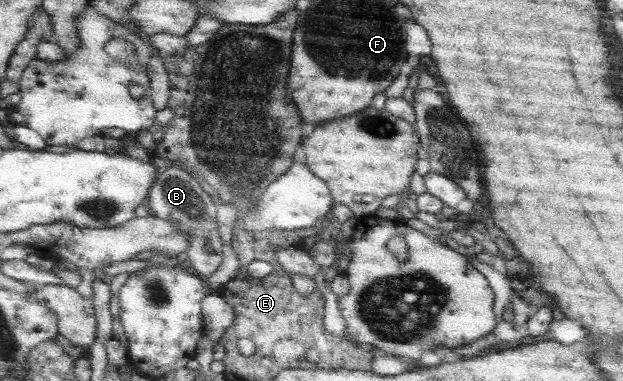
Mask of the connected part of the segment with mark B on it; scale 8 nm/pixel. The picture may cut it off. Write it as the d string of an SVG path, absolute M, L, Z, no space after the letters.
M168 168L166 172L157 175L156 182L152 185L148 195L148 211L154 217L162 220L176 221L192 230L190 246L186 251L188 258L185 265L191 265L195 275L210 277L220 264L224 262L224 244L218 232L216 221L217 207L212 198L202 190L202 186L182 168Z

